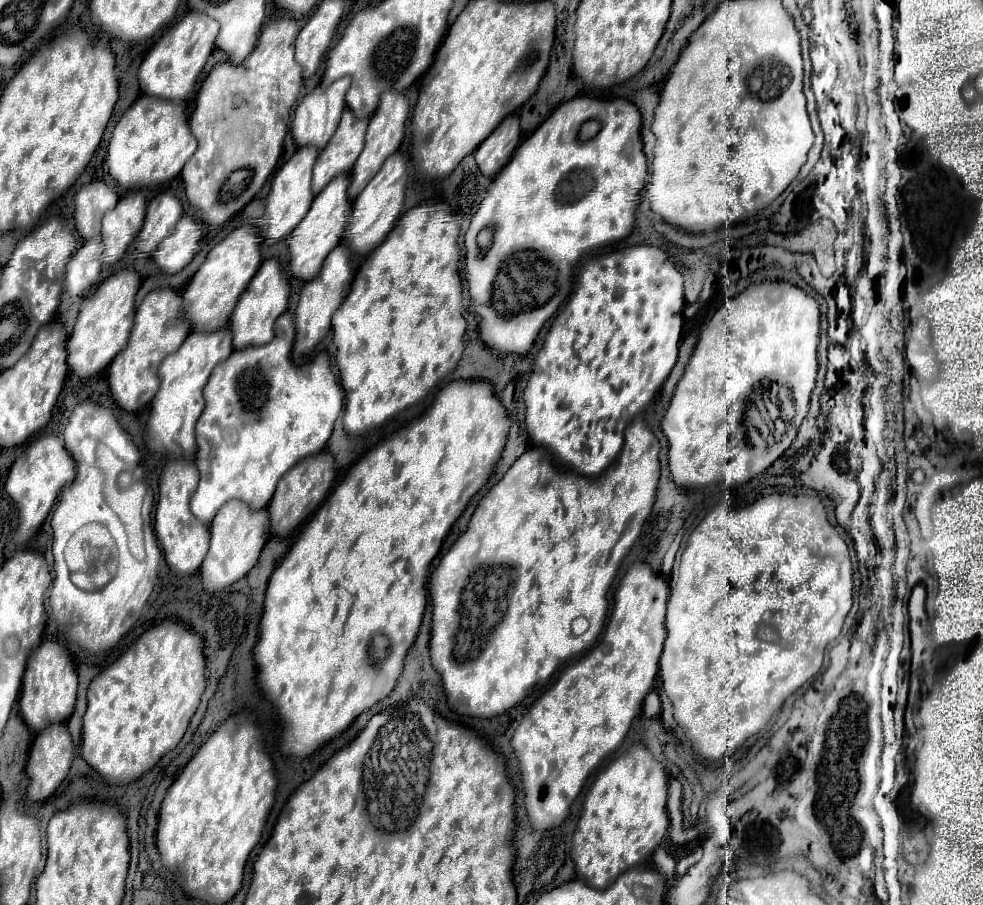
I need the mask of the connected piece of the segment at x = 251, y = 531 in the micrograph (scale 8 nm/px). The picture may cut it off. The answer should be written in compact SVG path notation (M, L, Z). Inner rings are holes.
M229 500L219 508L211 522L211 546L201 564L201 580L207 590L223 590L241 580L255 564L261 548L269 540L269 514L267 510L251 510L241 500Z

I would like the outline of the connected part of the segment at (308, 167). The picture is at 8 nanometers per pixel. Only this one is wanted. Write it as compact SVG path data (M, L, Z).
M305 146L305 148L297 148L297 152L291 156L291 160L287 160L277 174L273 176L273 184L271 184L271 192L267 196L267 208L265 208L265 216L259 218L259 230L261 236L275 242L281 240L285 236L289 236L293 232L293 228L303 220L305 212L309 210L311 202L313 202L313 192L311 192L311 172L313 166L317 162L319 156L319 148L313 146Z

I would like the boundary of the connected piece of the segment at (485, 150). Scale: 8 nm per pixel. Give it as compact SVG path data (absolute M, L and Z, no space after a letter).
M507 116L475 150L475 162L485 176L495 176L511 158L521 138L517 116Z

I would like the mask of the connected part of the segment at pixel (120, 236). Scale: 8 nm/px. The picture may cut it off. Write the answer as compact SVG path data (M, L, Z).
M131 192L123 196L117 206L103 216L103 262L115 264L123 252L127 250L129 242L135 238L135 234L143 226L147 200L141 192Z

